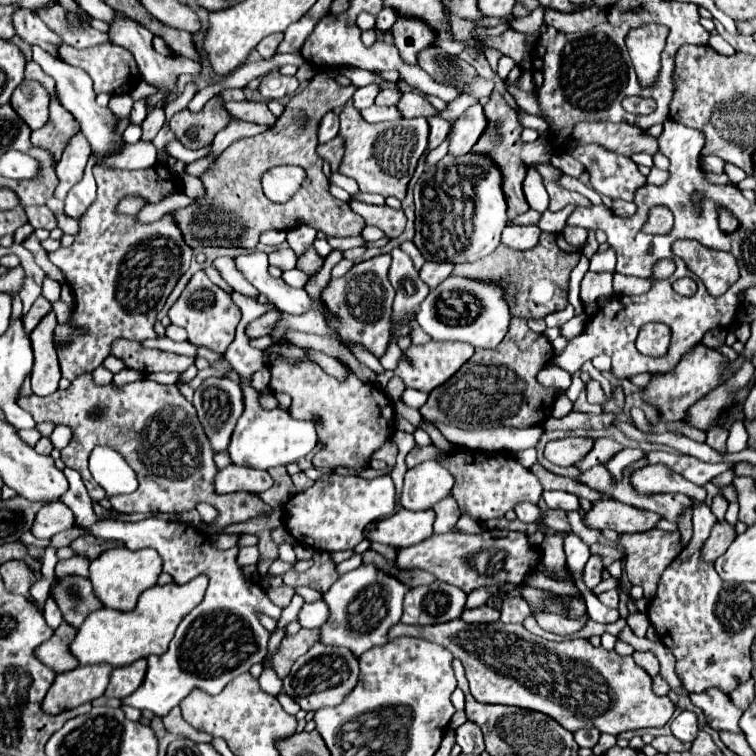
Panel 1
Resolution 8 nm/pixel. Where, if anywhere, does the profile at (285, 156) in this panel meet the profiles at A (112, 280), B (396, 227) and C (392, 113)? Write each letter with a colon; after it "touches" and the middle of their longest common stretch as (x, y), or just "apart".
A: touches (181, 231)
B: touches (356, 212)
C: apart

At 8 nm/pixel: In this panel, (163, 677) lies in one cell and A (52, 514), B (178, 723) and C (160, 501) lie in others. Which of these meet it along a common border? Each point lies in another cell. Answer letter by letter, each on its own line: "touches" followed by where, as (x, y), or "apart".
A: touches (70, 511)
B: touches (171, 709)
C: touches (81, 480)

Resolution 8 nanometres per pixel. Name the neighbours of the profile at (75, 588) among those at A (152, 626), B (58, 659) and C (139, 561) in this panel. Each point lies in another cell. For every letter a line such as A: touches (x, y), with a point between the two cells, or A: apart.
A: touches (87, 616)
B: touches (70, 624)
C: touches (93, 592)

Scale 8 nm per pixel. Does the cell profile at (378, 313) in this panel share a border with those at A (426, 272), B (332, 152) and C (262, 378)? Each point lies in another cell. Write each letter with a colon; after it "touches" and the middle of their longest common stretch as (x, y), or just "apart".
A: apart
B: apart
C: apart

